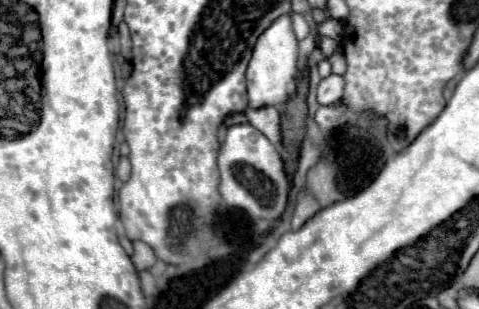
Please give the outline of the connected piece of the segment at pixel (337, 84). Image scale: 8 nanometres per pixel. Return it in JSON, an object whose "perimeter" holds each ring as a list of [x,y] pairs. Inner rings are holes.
{"perimeter":[[[331,74],[331,76],[323,78],[321,84],[319,84],[319,90],[317,90],[317,100],[319,100],[319,104],[329,106],[329,104],[339,102],[339,100],[343,98],[343,88],[345,88],[343,76]]]}

